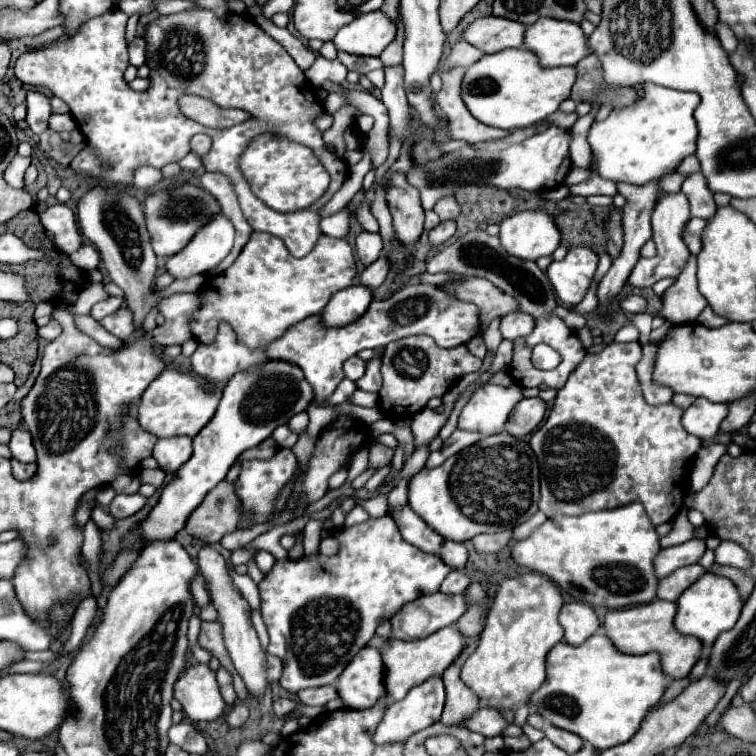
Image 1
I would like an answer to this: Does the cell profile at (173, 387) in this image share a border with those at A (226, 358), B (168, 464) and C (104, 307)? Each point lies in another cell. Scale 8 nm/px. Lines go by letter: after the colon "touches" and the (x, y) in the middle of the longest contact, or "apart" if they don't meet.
A: touches (195, 375)
B: touches (175, 436)
C: apart

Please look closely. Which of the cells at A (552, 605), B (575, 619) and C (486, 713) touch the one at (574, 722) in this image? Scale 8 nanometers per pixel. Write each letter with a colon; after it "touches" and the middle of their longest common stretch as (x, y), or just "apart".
A: touches (546, 671)
B: touches (582, 642)
C: apart

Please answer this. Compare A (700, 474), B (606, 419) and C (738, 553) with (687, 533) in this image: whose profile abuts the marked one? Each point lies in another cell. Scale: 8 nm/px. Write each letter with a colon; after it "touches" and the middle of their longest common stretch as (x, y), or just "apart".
A: apart
B: touches (678, 514)
C: apart

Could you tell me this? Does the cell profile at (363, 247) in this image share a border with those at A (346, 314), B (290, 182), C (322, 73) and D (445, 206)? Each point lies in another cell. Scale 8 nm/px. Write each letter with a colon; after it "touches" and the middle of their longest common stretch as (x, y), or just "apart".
A: apart
B: apart
C: apart
D: apart

